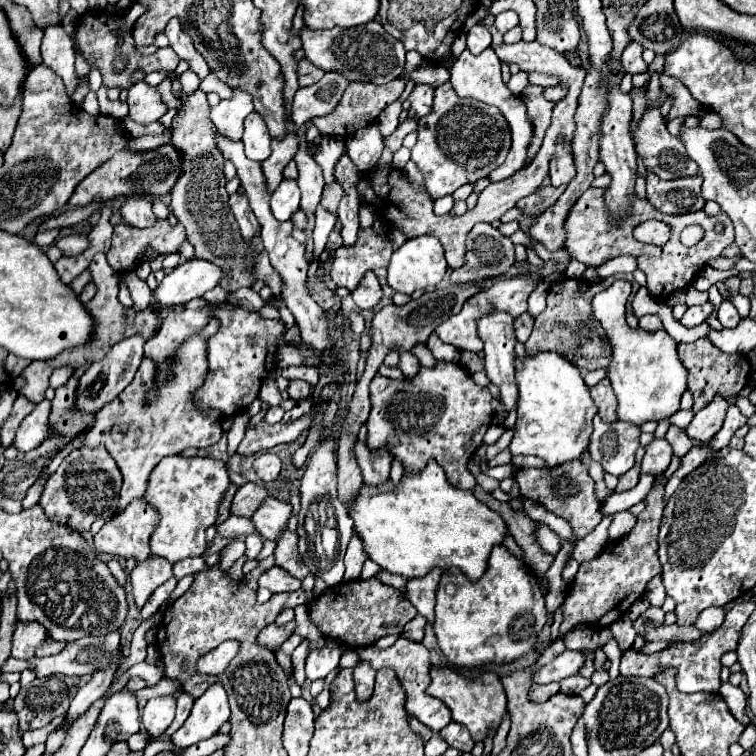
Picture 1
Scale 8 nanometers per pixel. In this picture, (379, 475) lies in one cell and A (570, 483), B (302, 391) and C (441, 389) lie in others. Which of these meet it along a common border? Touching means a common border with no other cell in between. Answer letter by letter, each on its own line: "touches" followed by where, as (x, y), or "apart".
A: apart
B: apart
C: touches (379, 447)

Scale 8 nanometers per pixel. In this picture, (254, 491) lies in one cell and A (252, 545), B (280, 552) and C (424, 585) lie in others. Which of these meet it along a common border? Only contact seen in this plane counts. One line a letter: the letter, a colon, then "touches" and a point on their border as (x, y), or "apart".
A: apart
B: apart
C: apart

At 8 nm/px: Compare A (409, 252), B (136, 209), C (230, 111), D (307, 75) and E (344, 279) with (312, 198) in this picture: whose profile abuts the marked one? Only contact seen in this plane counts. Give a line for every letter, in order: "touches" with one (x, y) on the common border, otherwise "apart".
A: apart
B: apart
C: apart
D: apart
E: apart

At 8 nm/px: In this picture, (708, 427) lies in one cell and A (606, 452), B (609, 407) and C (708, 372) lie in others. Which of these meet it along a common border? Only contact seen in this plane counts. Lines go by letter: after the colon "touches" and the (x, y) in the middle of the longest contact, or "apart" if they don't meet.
A: apart
B: apart
C: touches (710, 402)

